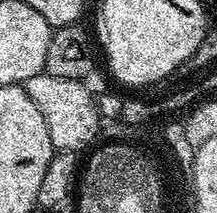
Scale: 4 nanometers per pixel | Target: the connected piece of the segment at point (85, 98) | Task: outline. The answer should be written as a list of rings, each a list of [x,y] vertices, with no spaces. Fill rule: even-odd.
[[[46,72],[31,76],[31,80],[27,80],[23,84],[27,96],[31,96],[31,100],[35,100],[35,108],[39,108],[39,113],[43,116],[43,124],[47,124],[47,136],[51,136],[54,151],[85,152],[98,141],[103,119],[98,110],[98,99],[94,92],[92,94],[85,86],[87,85],[84,81],[63,79],[60,76],[51,76]]]

